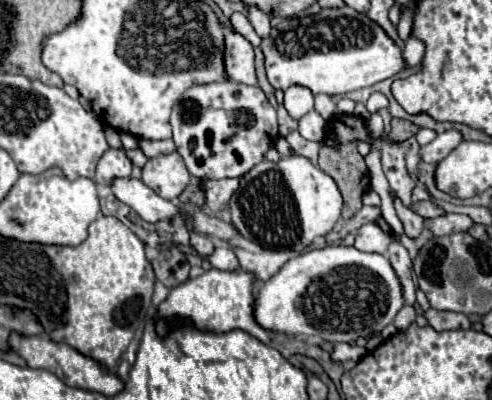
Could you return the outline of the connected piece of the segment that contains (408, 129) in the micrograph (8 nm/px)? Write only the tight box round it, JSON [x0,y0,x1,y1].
[388,118,420,140]

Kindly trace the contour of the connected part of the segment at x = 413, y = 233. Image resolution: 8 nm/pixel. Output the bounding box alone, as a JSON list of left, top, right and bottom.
[394,198,424,238]

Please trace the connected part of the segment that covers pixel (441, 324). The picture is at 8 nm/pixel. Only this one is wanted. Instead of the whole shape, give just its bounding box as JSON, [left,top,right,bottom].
[424,310,472,332]

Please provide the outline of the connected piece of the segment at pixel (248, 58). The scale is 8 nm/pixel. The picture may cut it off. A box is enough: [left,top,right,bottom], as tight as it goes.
[226,30,256,86]

